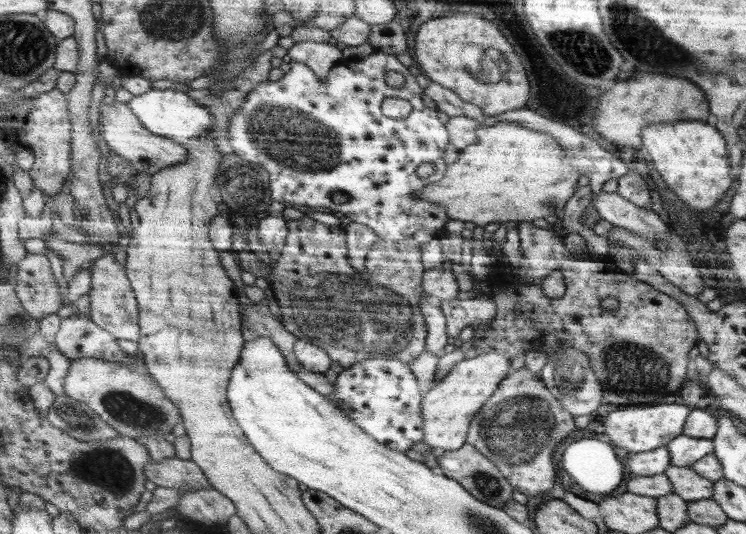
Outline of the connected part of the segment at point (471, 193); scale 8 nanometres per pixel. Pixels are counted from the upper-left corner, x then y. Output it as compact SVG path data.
M508 123L479 127L475 136L478 138L478 144L460 151L458 160L448 164L443 179L416 191L416 198L446 208L452 220L474 222L483 228L491 222L532 222L538 216L543 219L564 210L568 199L576 192L576 180L580 178L580 174L578 169L572 168L567 152L554 142L552 136Z

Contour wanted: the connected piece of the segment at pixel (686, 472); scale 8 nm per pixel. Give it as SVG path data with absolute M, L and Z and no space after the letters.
M670 464L663 472L670 480L674 494L684 496L684 500L697 501L700 499L713 498L714 482L702 478L691 467L681 467Z

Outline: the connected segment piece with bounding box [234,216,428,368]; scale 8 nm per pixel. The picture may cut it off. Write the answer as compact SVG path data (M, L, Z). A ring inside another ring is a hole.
M308 216L285 220L289 232L283 244L282 256L268 270L262 264L256 266L258 260L252 260L249 250L236 252L234 256L238 256L241 270L248 270L270 284L280 307L280 321L290 334L297 340L324 349L332 360L344 368L384 355L393 355L409 363L425 351L428 330L423 310L420 309L420 302L423 302L420 295L426 295L423 290L424 268L420 262L420 246L410 246L408 239L402 242L379 242L378 239L366 254L364 271L358 271L352 267L347 235L342 226L328 226Z

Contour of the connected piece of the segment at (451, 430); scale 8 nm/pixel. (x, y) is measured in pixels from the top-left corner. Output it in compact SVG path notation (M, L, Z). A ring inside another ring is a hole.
M490 351L488 354L480 354L474 357L464 358L452 367L450 373L442 380L436 381L431 390L425 394L423 400L424 418L424 442L432 449L442 448L442 450L458 450L467 442L467 434L471 428L471 420L482 410L484 403L490 399L499 389L500 382L503 382L512 370L508 356L502 352Z

